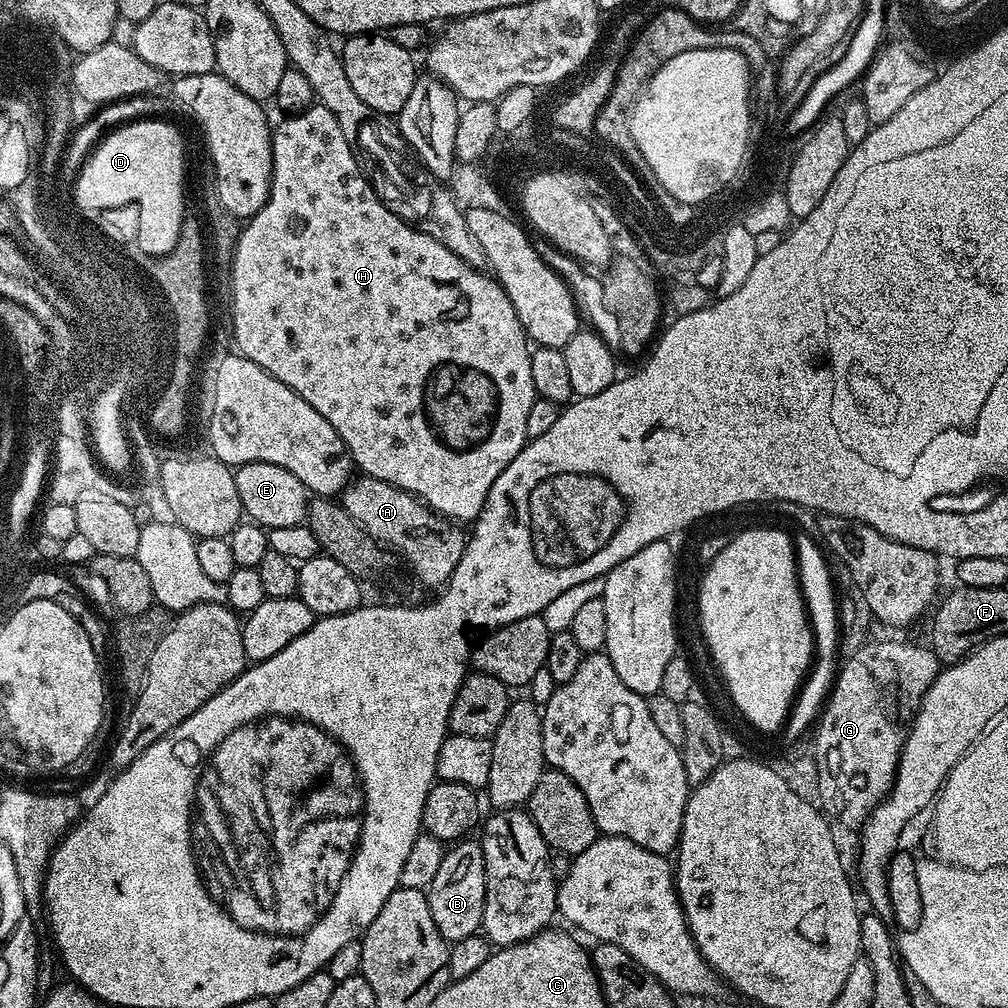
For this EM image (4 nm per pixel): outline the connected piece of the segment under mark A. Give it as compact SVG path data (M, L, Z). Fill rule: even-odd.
M357 475L344 485L338 501L377 543L403 561L407 571L416 575L417 585L420 583L424 588L443 589L454 574L458 562L462 562L466 543L465 529L463 532L460 529L463 527L433 512L423 500L410 495L406 490L390 486L390 482L382 482L373 476Z

